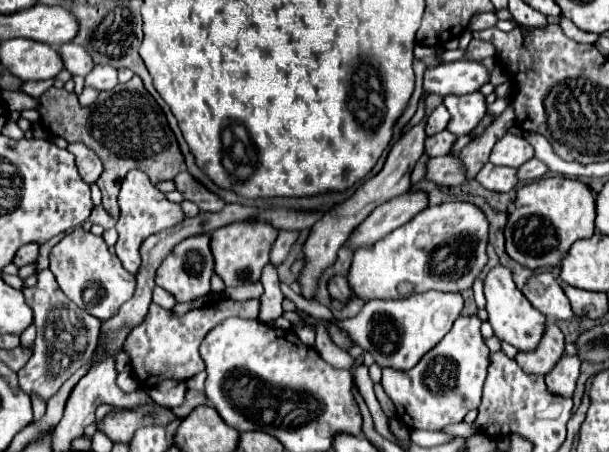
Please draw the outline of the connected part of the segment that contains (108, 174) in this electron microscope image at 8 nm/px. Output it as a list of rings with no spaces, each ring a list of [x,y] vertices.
[[[134,75],[128,83],[118,83],[110,91],[100,91],[96,103],[90,107],[80,107],[76,93],[68,93],[66,89],[56,87],[50,87],[40,97],[40,103],[42,105],[38,111],[42,115],[42,125],[48,131],[64,137],[68,143],[80,141],[100,157],[104,171],[98,179],[98,187],[102,191],[102,207],[112,217],[120,215],[116,197],[120,183],[130,169],[138,167],[152,179],[152,183],[174,179],[178,171],[186,169],[184,155],[172,129],[168,127],[166,115],[154,97],[144,89],[138,75]]]

